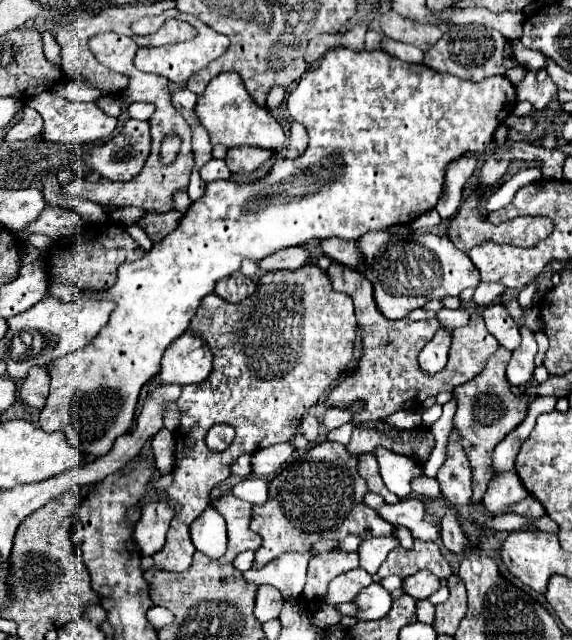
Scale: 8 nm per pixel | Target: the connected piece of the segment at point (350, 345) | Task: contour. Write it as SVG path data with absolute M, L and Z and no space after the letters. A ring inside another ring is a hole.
M304 265L300 269L294 269L294 271L270 271L270 273L264 273L260 279L258 279L258 287L256 291L244 299L242 303L228 303L224 299L220 299L218 295L208 295L200 307L198 307L198 313L194 315L192 323L190 323L190 329L194 329L206 343L210 343L210 351L214 355L214 361L212 361L212 375L208 375L208 379L204 383L196 383L196 385L184 385L182 387L182 395L178 399L178 407L180 407L180 427L174 431L174 441L176 441L176 467L172 471L174 475L174 483L164 491L164 497L176 507L176 515L170 523L170 529L168 529L168 535L166 535L166 543L164 543L164 549L160 549L156 555L154 555L154 563L156 567L160 569L166 569L166 571L186 571L192 563L192 555L194 555L194 545L190 541L190 535L188 535L188 527L190 523L204 511L204 507L210 505L210 491L226 477L230 477L230 467L232 463L240 457L240 455L246 455L246 453L256 453L258 449L264 449L264 447L270 447L270 445L276 445L276 443L284 443L284 441L290 441L296 431L298 431L298 425L302 421L302 415L312 407L316 405L326 393L328 389L346 373L344 369L348 367L348 363L352 361L354 357L354 339L356 339L356 329L358 329L358 323L356 323L356 317L354 317L354 307L352 307L352 299L346 295L346 293L338 293L332 289L332 281L328 277L328 273L324 269L320 269L318 265ZM216 423L228 423L236 429L236 437L232 441L232 445L222 451L222 453L210 453L210 449L206 447L206 433L212 425Z

